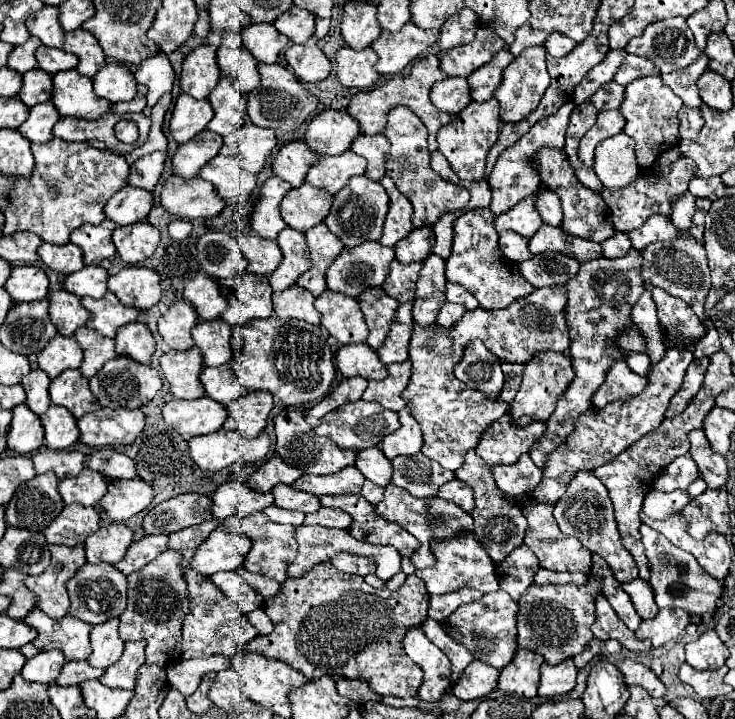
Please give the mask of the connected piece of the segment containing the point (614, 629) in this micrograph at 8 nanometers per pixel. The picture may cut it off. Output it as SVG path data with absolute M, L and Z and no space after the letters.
M604 595L596 597L596 623L592 625L592 633L596 639L608 641L608 639L616 639L622 643L622 647L630 649L630 651L650 651L652 645L650 641L640 641L636 639L634 631L630 631L614 613L614 609L610 609L610 603L606 601Z

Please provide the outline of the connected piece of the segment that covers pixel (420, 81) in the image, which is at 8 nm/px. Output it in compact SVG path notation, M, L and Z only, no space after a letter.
M426 55L422 57L420 61L416 61L412 67L410 67L410 73L406 77L394 77L394 79L388 79L386 83L370 89L370 91L360 91L352 97L350 105L348 105L348 113L360 123L360 133L362 135L376 135L384 129L386 125L386 115L392 107L398 107L398 105L406 105L410 107L420 119L422 123L426 125L428 133L432 135L432 141L428 141L428 149L430 151L436 151L438 149L438 143L436 143L436 133L442 125L450 123L450 115L448 113L442 113L438 111L432 101L430 101L430 89L436 81L442 81L446 79L448 75L442 73L440 65L438 65L438 57L436 55Z

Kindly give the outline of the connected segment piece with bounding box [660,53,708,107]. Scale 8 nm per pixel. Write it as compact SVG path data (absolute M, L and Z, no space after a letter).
M702 53L692 65L684 67L684 69L676 69L674 73L666 73L660 77L684 101L686 107L700 107L702 99L698 95L696 81L706 69L708 69L708 57Z

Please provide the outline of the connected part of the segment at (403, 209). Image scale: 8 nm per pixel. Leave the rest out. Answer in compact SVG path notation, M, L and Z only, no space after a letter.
M388 175L380 183L390 197L390 209L384 221L384 233L382 233L380 243L394 247L400 239L404 239L412 231L412 221L410 221L412 209L410 209L410 201L398 191L398 187Z

